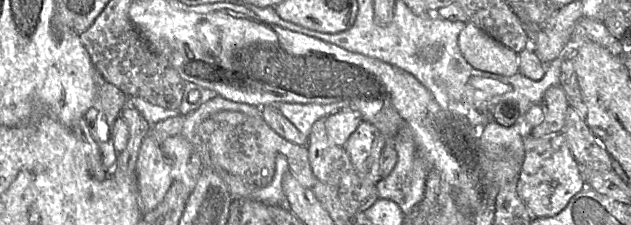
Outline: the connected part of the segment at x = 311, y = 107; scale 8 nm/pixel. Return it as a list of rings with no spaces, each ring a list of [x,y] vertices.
[[[280,103],[275,106],[302,135],[309,137],[313,124],[319,119],[325,119],[330,114],[338,112],[340,105]]]

